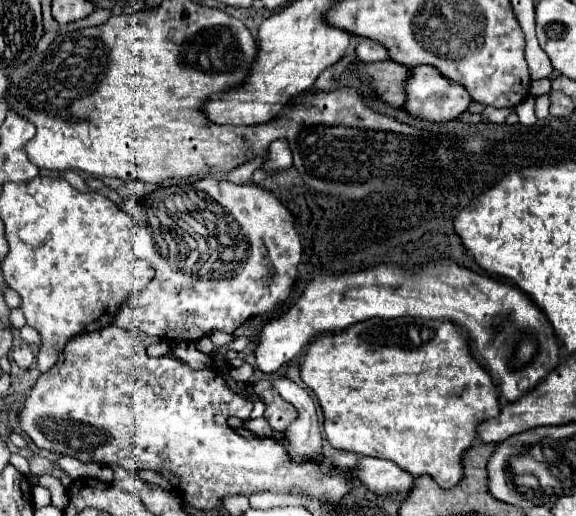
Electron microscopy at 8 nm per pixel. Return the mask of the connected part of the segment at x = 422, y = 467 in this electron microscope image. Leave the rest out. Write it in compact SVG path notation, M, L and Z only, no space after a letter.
M371 318L339 334L315 338L301 362L301 380L315 392L323 416L325 436L337 450L395 462L405 472L431 476L441 488L453 488L461 476L461 454L477 438L477 424L499 414L498 392L489 374L473 360L467 340L455 324L425 318Z

